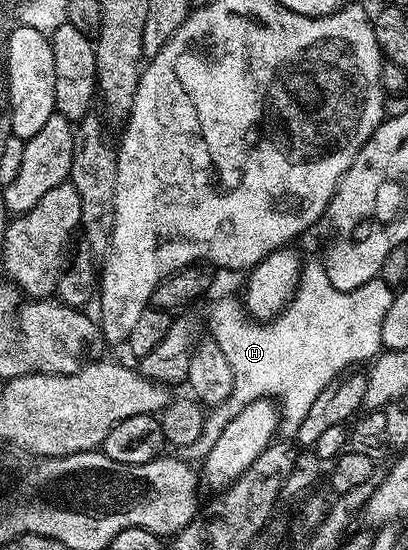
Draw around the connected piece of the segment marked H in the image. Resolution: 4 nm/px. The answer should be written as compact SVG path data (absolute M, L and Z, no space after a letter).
M315 260L302 263L299 286L291 294L286 305L270 320L253 320L240 299L239 302L235 298L217 299L207 314L207 326L211 329L208 330L209 336L219 345L221 352L225 352L225 360L233 372L233 388L231 395L206 415L203 431L197 436L197 440L188 446L178 447L178 457L189 463L206 458L209 448L217 444L217 436L221 436L225 424L229 424L229 420L233 420L233 416L237 416L237 412L241 412L241 408L245 408L250 402L263 399L274 400L277 403L278 429L282 433L287 433L284 434L287 436L298 435L301 420L305 420L313 400L321 396L321 388L325 388L325 384L329 384L348 368L354 367L351 366L354 362L370 363L383 350L381 324L385 320L385 312L389 312L392 297L392 287L380 277L361 284L361 288L333 288L333 284L329 284L329 276L322 261Z

